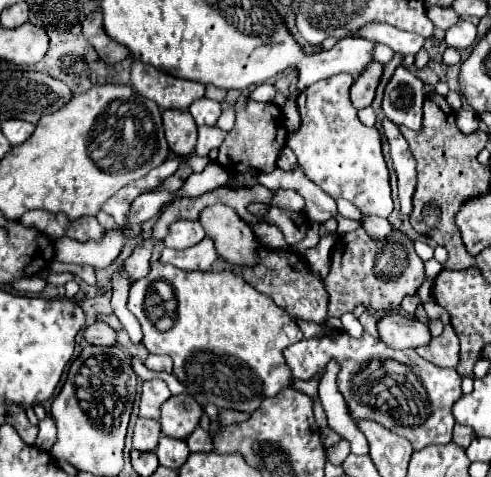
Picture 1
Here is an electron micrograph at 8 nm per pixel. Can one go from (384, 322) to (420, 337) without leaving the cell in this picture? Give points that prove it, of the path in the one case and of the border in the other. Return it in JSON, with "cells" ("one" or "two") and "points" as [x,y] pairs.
{"cells":"one","points":[[404,329]]}

